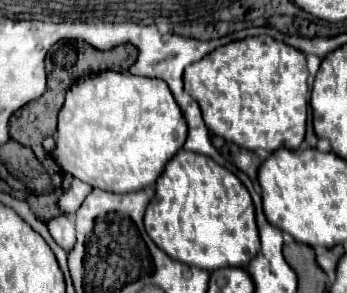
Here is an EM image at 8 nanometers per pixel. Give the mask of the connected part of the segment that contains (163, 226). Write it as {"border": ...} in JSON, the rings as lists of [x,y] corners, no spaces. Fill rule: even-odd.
{"border":[[[177,152],[155,190],[157,194],[145,212],[145,230],[173,260],[213,272],[225,266],[245,268],[257,256],[261,240],[253,200],[241,180],[209,156]]]}

